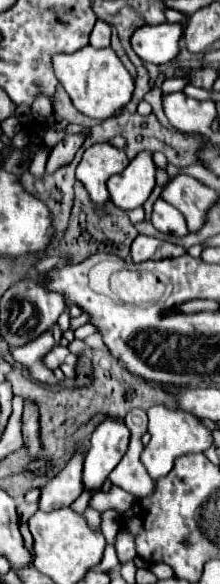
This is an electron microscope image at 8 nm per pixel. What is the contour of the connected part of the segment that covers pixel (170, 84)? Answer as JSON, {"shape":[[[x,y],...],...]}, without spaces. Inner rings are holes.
{"shape":[[[168,77],[163,82],[161,89],[163,94],[181,91],[188,85],[188,78]]]}

